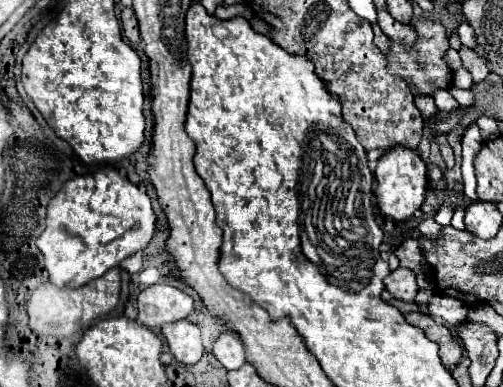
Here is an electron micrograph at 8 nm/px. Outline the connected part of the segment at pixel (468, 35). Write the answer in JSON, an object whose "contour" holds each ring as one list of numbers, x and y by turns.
{"contour":[[464,21,462,25,460,25,460,29,458,29,458,33,460,33,460,39,462,39,462,45,466,45,466,47,474,47,474,29,470,27,470,23,468,21]]}

